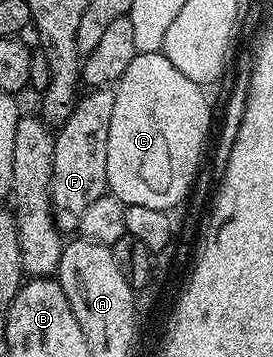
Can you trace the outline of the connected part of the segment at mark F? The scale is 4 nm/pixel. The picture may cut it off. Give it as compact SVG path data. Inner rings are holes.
M109 85L87 89L75 101L68 120L61 123L54 134L50 203L54 206L54 222L59 231L77 231L84 208L107 193L108 124L112 124L112 104L116 104L116 96Z

